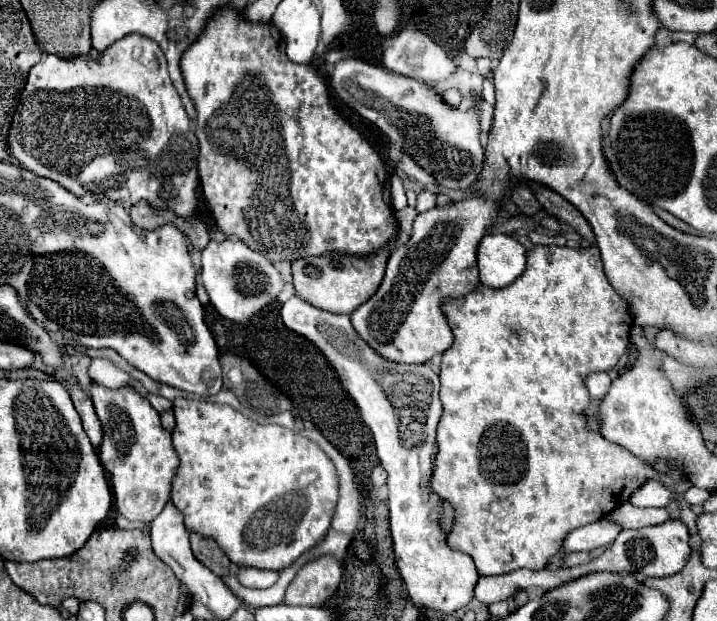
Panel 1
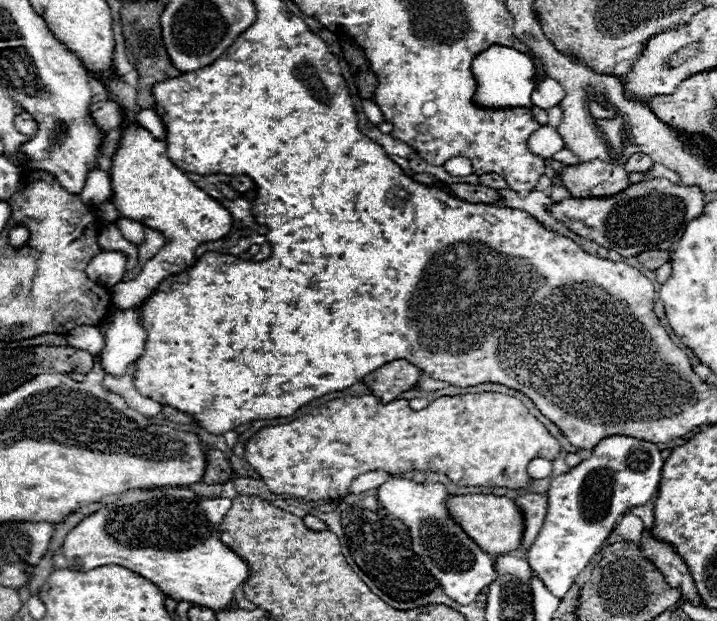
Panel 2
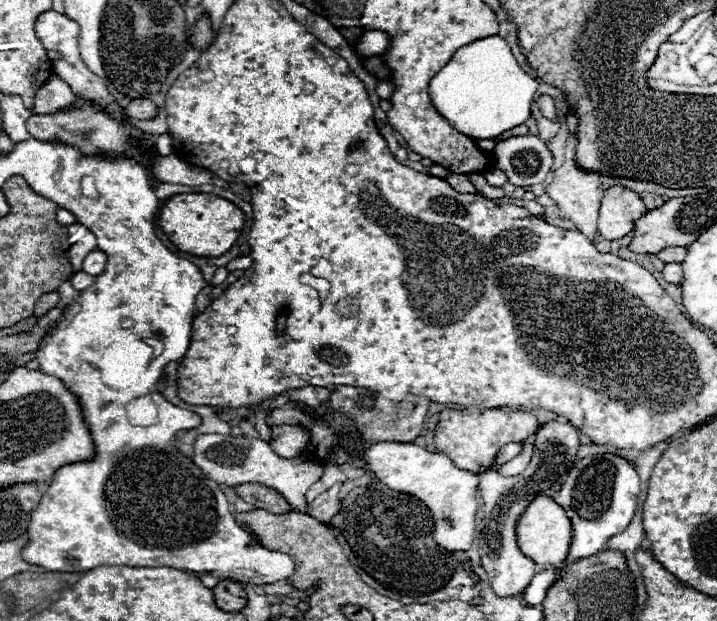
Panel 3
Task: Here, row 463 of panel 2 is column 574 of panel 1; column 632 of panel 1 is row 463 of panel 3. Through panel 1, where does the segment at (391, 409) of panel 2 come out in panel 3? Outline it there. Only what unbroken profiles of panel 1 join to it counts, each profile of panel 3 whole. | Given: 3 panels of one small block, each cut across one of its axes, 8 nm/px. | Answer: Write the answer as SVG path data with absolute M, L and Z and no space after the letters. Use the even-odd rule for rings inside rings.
M488 408L488 410L442 410L440 412L440 420L438 426L434 430L434 444L440 452L448 454L450 460L454 460L454 464L462 470L470 470L474 474L480 474L484 470L488 470L498 454L498 448L508 444L508 442L524 442L530 436L536 434L538 430L538 420L528 414L528 412L504 412L498 408Z

